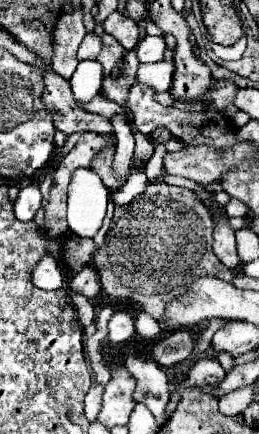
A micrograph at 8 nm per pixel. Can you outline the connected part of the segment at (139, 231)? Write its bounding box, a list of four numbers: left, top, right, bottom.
[94,182,232,320]

